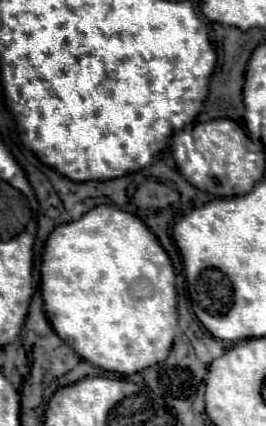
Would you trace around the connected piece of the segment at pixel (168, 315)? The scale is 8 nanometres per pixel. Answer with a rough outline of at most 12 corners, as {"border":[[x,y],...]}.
{"border":[[116,206],[42,254],[54,332],[134,374],[166,360],[174,268]]}

